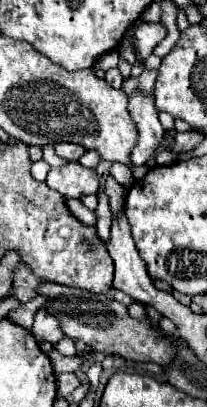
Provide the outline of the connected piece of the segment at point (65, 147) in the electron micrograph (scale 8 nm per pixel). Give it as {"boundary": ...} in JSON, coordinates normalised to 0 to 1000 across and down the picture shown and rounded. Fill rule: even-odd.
{"boundary":[[[280,351],[280,356],[261,361],[261,371],[271,371],[280,386],[329,391],[329,396],[386,391],[386,386],[415,376],[415,366],[396,366],[396,356],[367,356],[367,351]]]}

